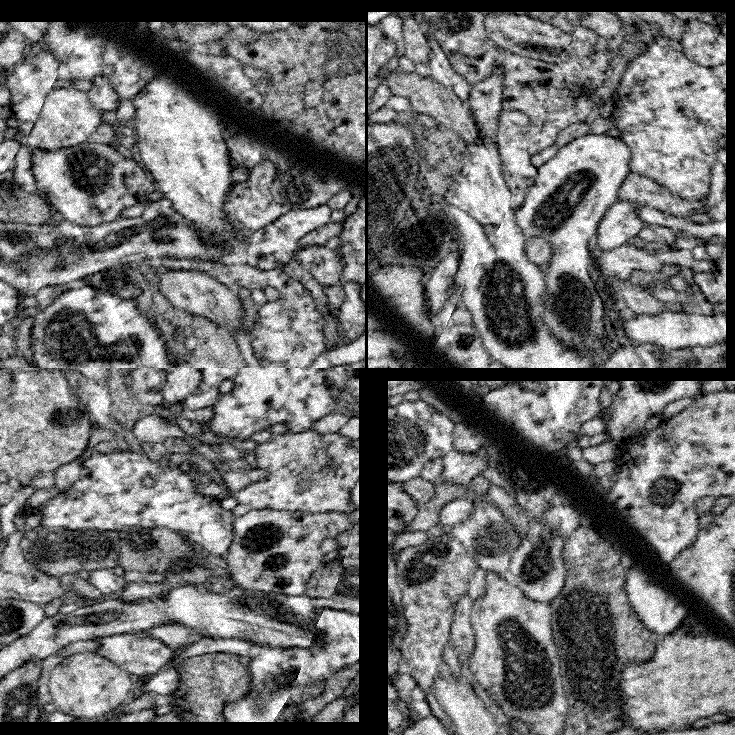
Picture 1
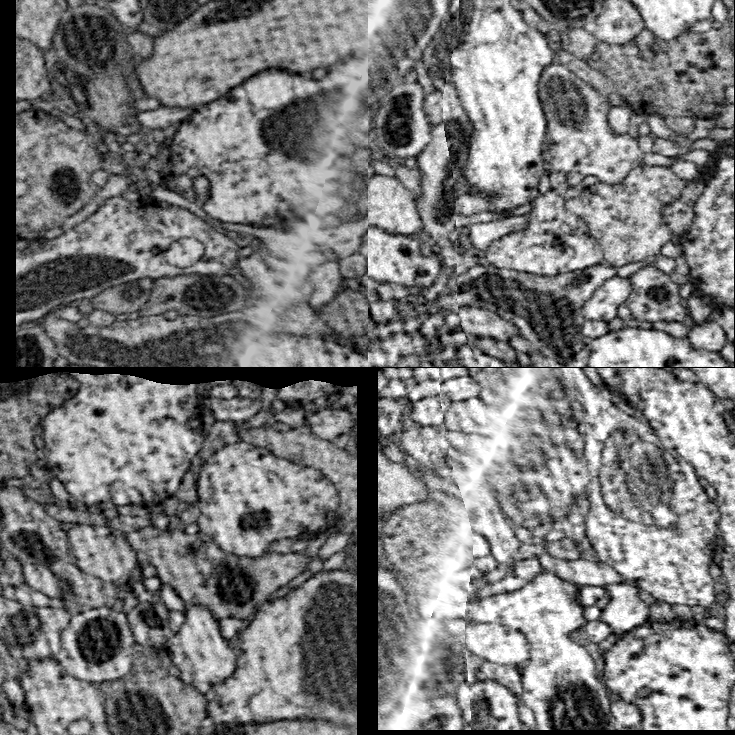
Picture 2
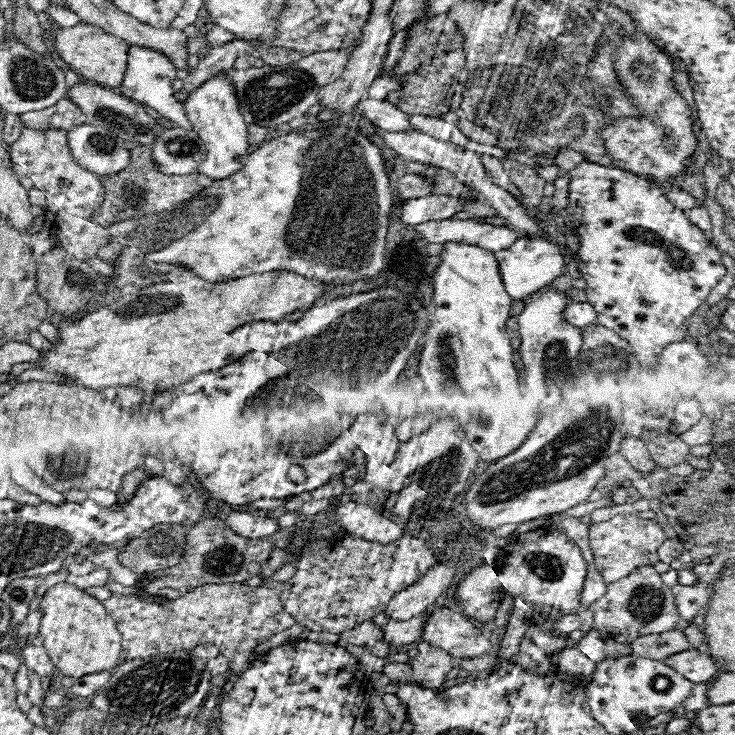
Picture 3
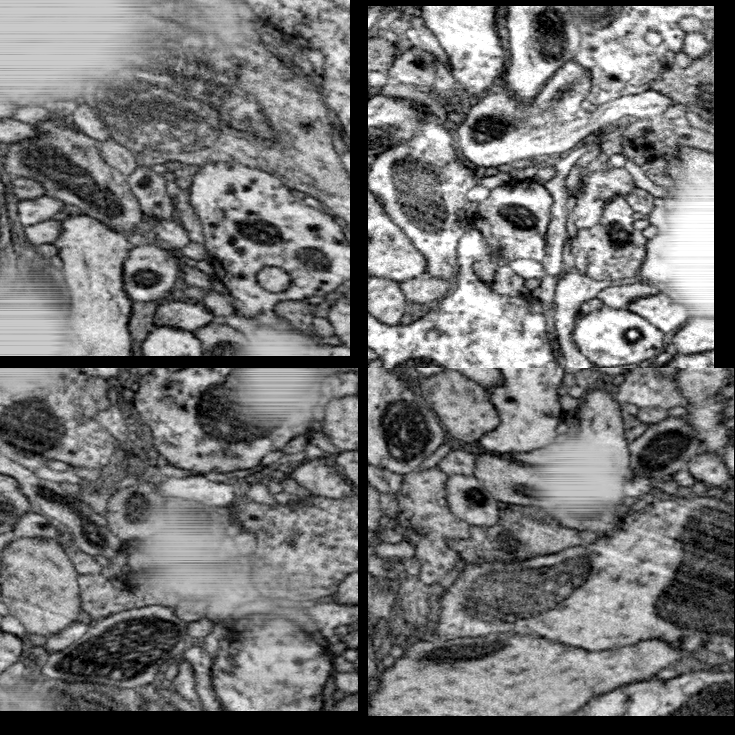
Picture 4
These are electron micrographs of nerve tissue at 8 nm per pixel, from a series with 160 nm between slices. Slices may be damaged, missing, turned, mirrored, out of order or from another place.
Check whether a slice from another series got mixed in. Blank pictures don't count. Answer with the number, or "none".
none

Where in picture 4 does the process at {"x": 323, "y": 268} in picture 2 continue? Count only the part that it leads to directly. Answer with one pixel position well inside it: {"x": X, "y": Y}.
{"x": 201, "y": 489}

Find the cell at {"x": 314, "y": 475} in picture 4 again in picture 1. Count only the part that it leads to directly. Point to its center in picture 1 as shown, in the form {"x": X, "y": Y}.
{"x": 92, "y": 183}

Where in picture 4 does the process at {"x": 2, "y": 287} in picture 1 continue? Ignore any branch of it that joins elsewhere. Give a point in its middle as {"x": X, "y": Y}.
{"x": 269, "y": 672}

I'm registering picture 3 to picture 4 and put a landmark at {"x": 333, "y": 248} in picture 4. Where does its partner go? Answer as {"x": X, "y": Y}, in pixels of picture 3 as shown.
{"x": 700, "y": 251}

